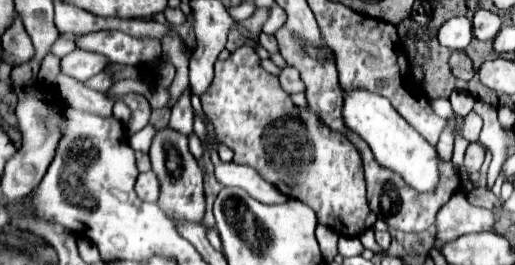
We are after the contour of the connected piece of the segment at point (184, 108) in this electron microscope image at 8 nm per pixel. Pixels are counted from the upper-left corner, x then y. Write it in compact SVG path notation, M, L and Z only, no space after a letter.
M186 88L172 106L172 118L168 126L182 134L192 134L192 124L194 124L194 110L190 104L190 90Z

